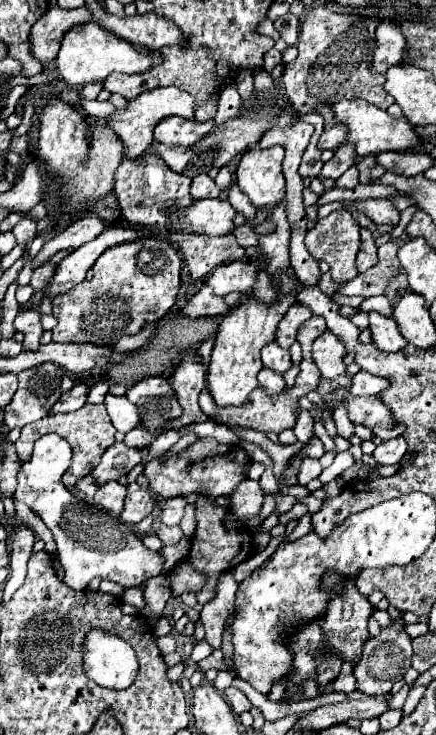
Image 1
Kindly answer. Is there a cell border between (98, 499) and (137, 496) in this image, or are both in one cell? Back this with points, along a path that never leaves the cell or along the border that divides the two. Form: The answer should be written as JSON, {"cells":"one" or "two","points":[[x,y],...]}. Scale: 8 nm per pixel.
{"cells":"two","points":[[120,517],[124,508],[124,499],[127,493],[127,486]]}

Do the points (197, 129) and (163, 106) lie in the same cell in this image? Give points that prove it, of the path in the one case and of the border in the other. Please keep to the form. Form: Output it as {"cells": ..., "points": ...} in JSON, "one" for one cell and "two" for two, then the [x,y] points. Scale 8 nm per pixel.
{"cells":"two","points":[[155,142],[153,136],[154,129],[162,119],[167,119],[171,116],[185,117],[186,119],[195,118]]}

